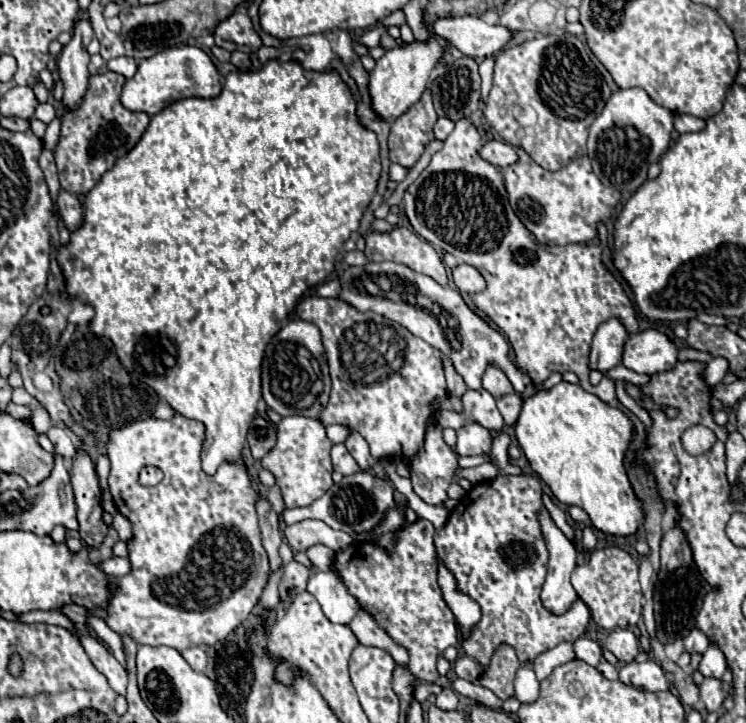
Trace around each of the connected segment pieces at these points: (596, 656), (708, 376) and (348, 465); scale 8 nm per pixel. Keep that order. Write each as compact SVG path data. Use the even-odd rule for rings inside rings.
M579 637L577 641L573 641L573 649L575 649L575 657L597 667L601 661L601 647L591 641L589 637Z
M715 357L711 363L707 363L707 369L705 369L705 381L713 387L717 383L723 381L725 373L729 371L729 363L725 357Z
M343 443L331 447L331 463L333 469L339 471L341 475L353 475L355 471L359 471L359 465L355 463L355 459L351 457L351 453L345 449Z

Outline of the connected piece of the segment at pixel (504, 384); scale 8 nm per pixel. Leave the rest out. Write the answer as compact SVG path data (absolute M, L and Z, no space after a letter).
M491 365L487 367L487 371L483 375L483 389L489 391L495 399L499 399L499 397L503 397L507 393L515 393L515 389L513 389L511 381L507 379L507 375L501 369L491 367Z

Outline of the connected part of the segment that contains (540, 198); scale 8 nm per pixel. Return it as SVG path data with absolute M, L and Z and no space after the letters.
M521 147L519 163L505 167L505 187L509 191L509 203L523 225L537 237L543 245L569 245L569 243L589 243L597 237L597 225L607 223L615 207L621 201L617 189L605 187L591 169L587 157L579 157L559 171L547 171L539 167Z

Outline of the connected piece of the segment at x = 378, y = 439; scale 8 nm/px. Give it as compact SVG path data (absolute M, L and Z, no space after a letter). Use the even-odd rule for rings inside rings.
M309 295L297 305L297 317L319 327L329 359L333 389L329 405L321 411L319 421L323 425L341 423L349 429L359 431L369 443L371 455L375 459L387 459L391 455L407 455L409 459L415 457L423 447L427 423L435 415L431 401L447 397L441 353L435 347L427 345L423 339L411 335L403 325L373 311L361 313L343 299L323 299Z

